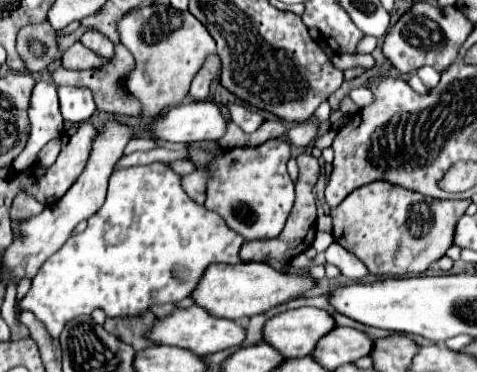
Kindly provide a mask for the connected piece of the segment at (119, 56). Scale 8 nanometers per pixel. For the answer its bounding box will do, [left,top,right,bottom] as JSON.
[53,43,141,117]

